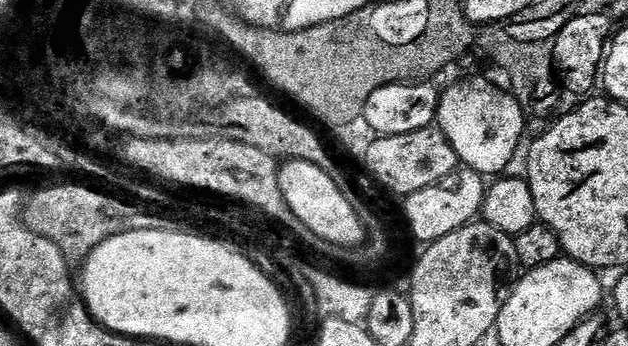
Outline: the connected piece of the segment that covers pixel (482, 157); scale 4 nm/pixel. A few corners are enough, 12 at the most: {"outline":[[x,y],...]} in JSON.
{"outline":[[480,80],[441,91],[436,124],[490,178],[513,160],[525,109]]}

